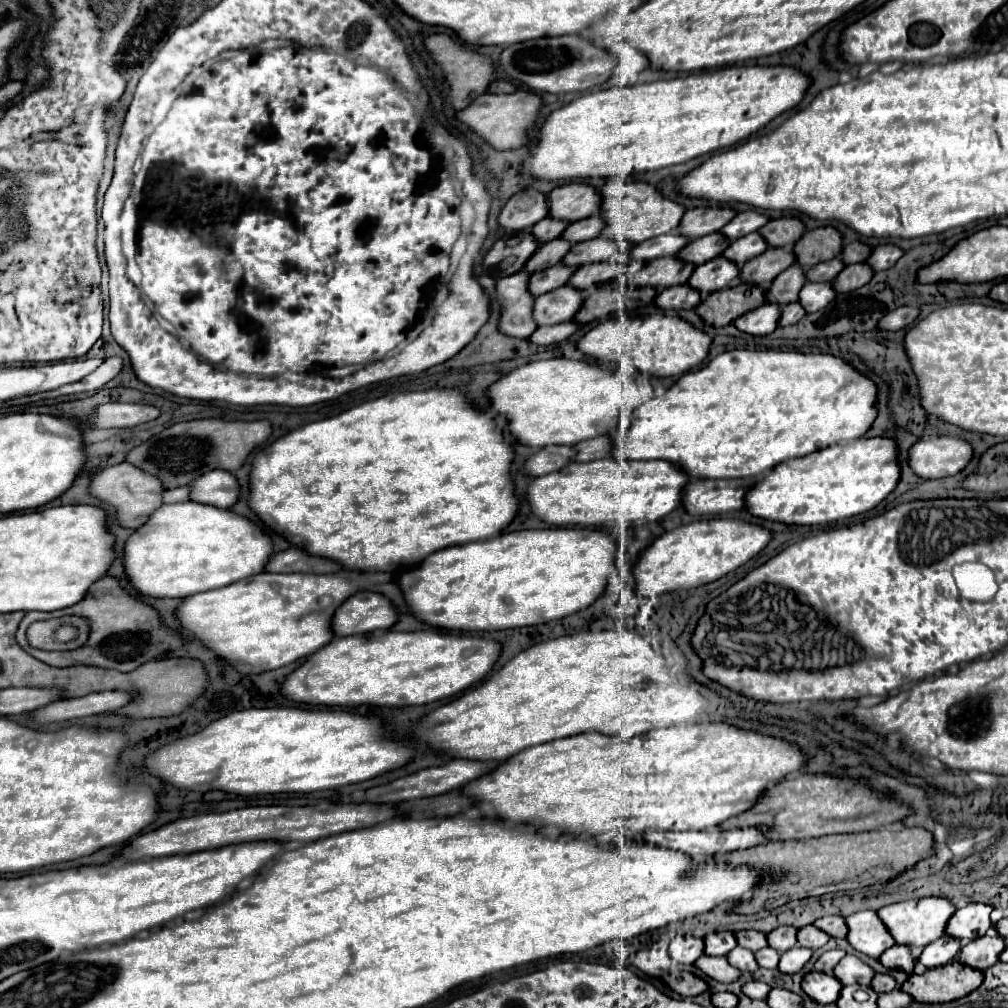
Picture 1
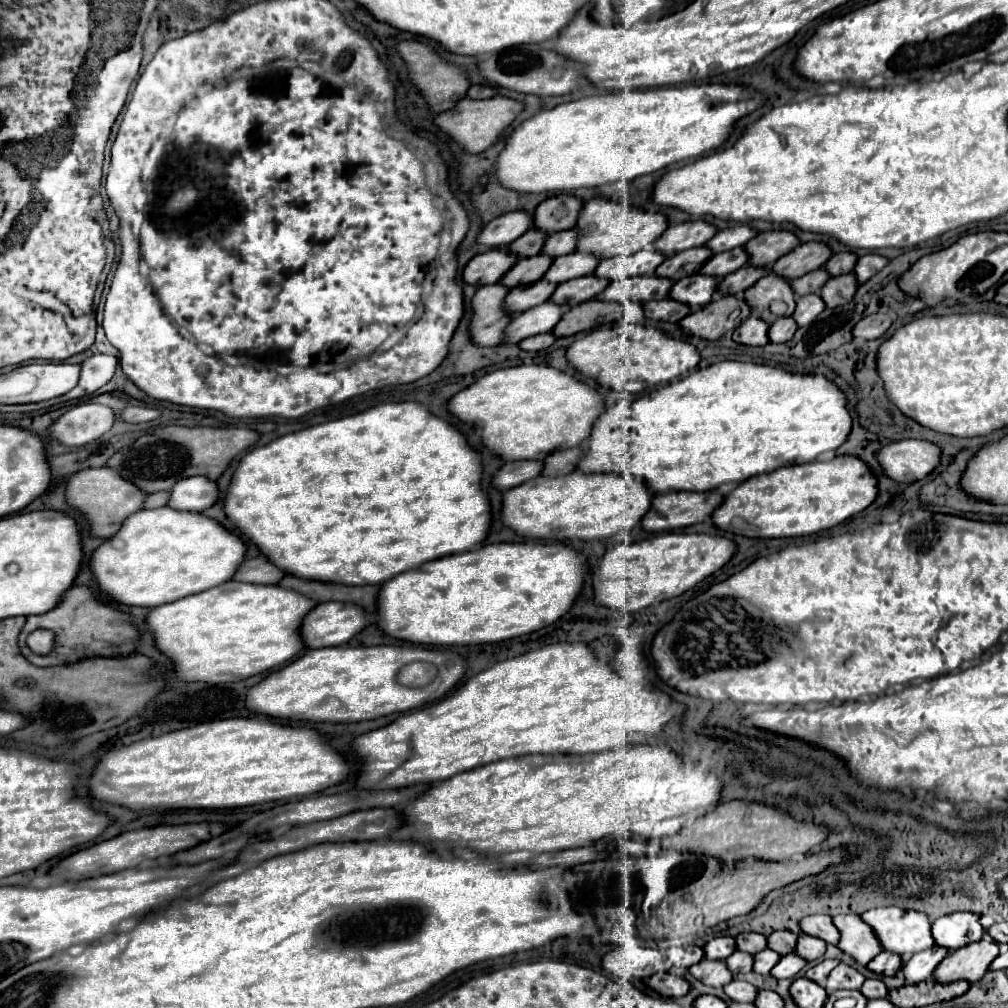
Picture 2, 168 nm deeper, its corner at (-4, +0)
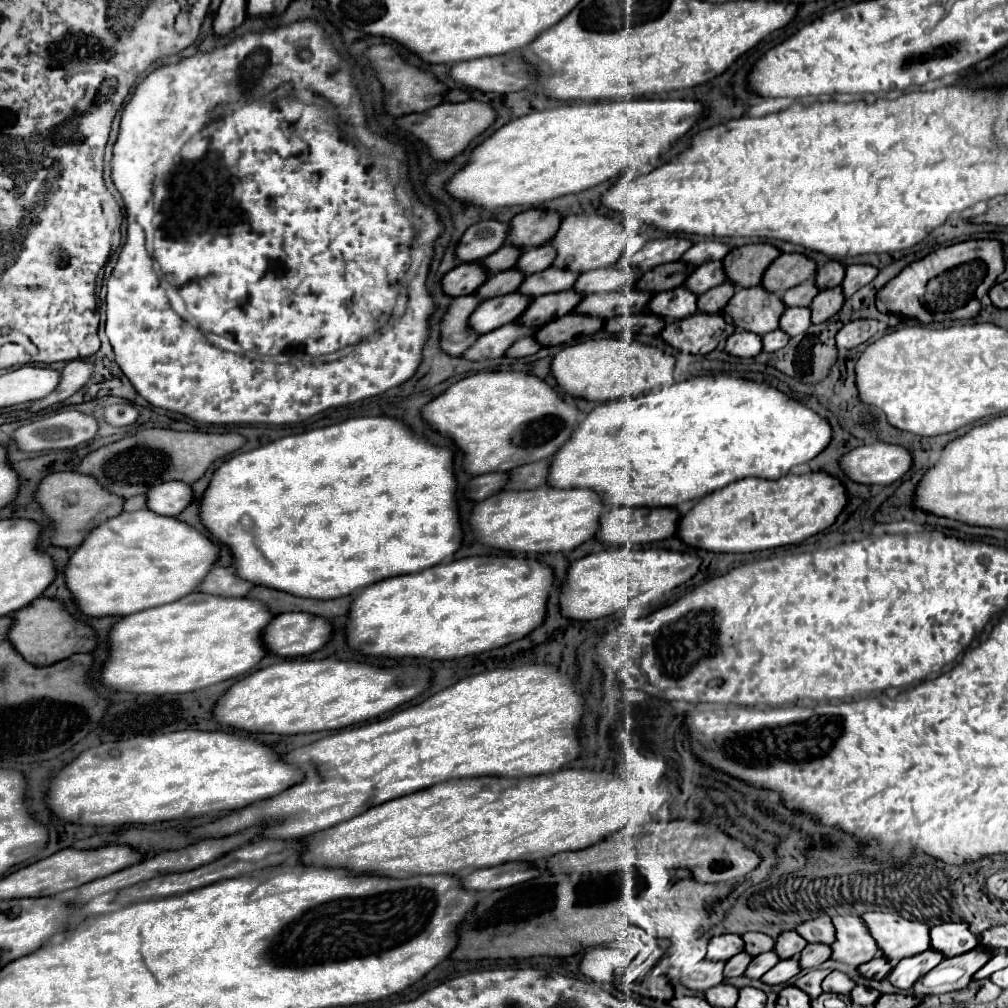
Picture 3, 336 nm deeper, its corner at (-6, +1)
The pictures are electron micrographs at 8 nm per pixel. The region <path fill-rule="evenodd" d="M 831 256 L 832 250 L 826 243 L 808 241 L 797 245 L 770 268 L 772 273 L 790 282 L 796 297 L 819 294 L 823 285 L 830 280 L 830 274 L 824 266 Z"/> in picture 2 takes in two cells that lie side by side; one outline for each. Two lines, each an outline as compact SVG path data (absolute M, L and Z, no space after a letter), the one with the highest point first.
M808 241L797 245L793 251L783 255L770 266L771 272L790 282L810 271L824 267L832 256L832 250L826 243Z
M824 267L810 271L797 279L790 281L791 289L796 297L803 297L807 294L819 294L821 288L830 280L830 274Z

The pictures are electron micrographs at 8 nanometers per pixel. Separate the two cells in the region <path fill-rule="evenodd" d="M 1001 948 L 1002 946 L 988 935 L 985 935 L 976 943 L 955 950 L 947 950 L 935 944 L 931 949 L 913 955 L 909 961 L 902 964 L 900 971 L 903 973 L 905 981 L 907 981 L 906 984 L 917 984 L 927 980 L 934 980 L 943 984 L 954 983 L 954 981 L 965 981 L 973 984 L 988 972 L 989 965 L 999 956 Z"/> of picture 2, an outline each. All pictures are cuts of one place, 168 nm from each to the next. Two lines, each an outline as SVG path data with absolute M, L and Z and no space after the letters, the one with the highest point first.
M985 935L976 943L948 950L946 957L934 970L932 980L943 984L954 981L976 983L988 972L989 965L999 956L1001 948L1000 944Z
M935 944L931 949L913 955L909 961L902 964L902 969L900 969L905 981L907 981L906 984L917 984L932 980L934 970L938 968L939 963L943 961L947 953L947 949Z

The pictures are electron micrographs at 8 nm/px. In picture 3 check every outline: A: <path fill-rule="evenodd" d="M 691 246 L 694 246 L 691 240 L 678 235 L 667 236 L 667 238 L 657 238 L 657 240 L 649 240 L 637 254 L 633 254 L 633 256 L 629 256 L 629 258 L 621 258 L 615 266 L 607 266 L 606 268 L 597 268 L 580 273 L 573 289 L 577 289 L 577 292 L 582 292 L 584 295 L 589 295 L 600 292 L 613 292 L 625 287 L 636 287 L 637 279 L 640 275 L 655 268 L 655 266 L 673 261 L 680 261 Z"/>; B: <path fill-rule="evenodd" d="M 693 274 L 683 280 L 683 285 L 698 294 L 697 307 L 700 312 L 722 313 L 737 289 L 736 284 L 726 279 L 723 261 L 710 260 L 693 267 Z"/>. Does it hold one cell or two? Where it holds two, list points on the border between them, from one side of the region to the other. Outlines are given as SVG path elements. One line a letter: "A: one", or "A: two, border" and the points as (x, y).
A: two, border (615, 265), (625, 268), (628, 265), (632, 265), (639, 275)
B: two, border (726, 280), (712, 287), (698, 295)

